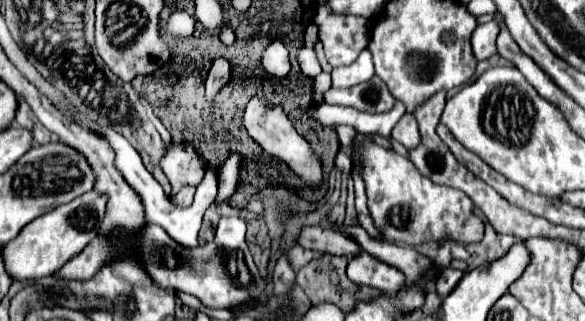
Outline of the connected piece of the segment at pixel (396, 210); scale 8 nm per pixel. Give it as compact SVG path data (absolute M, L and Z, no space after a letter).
M359 136L357 142L365 144L363 180L367 188L369 212L385 240L417 246L431 240L453 240L457 244L473 244L483 238L485 224L473 212L473 202L467 194L431 182L429 178L421 176L421 172L413 166L411 160L399 156L397 152L389 152L377 144L369 144L363 136Z

